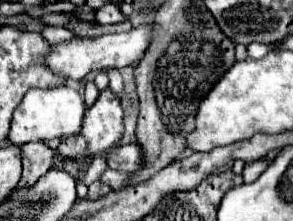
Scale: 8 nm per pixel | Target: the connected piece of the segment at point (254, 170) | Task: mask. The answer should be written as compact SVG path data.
M270 152L270 156L266 156L266 158L262 158L262 160L256 160L256 162L252 162L252 164L246 164L246 166L244 166L244 172L242 172L244 182L254 182L254 180L274 162L274 158L276 158L276 152Z

